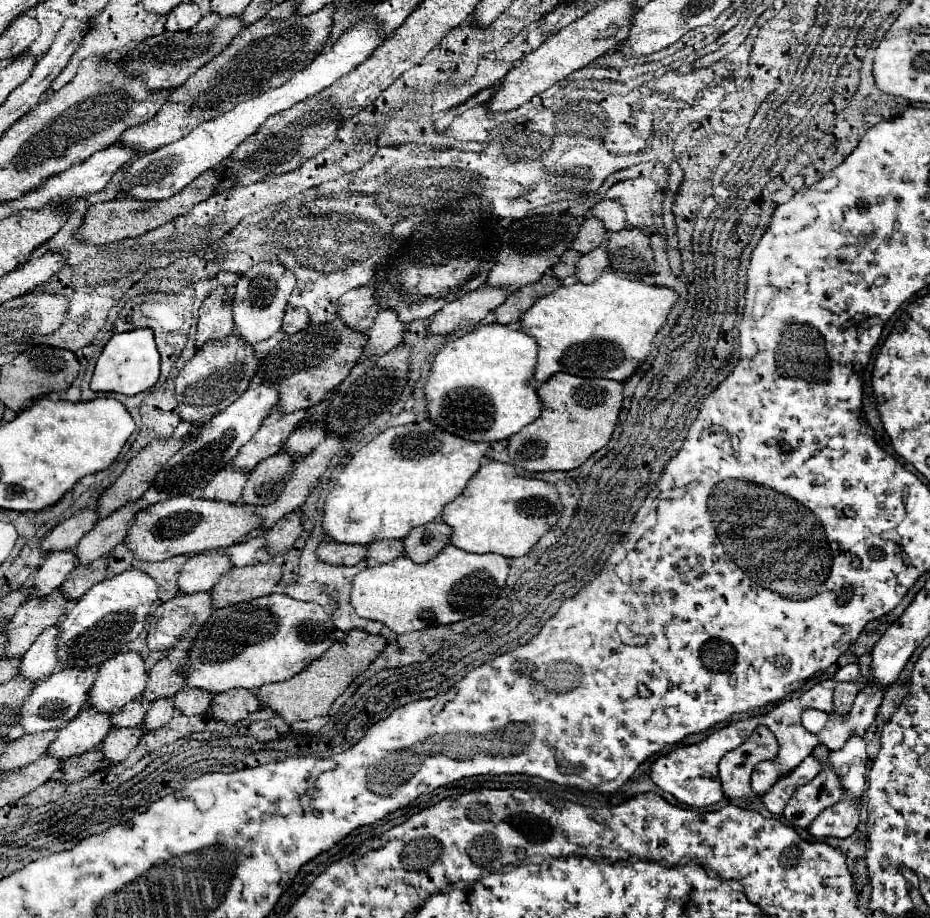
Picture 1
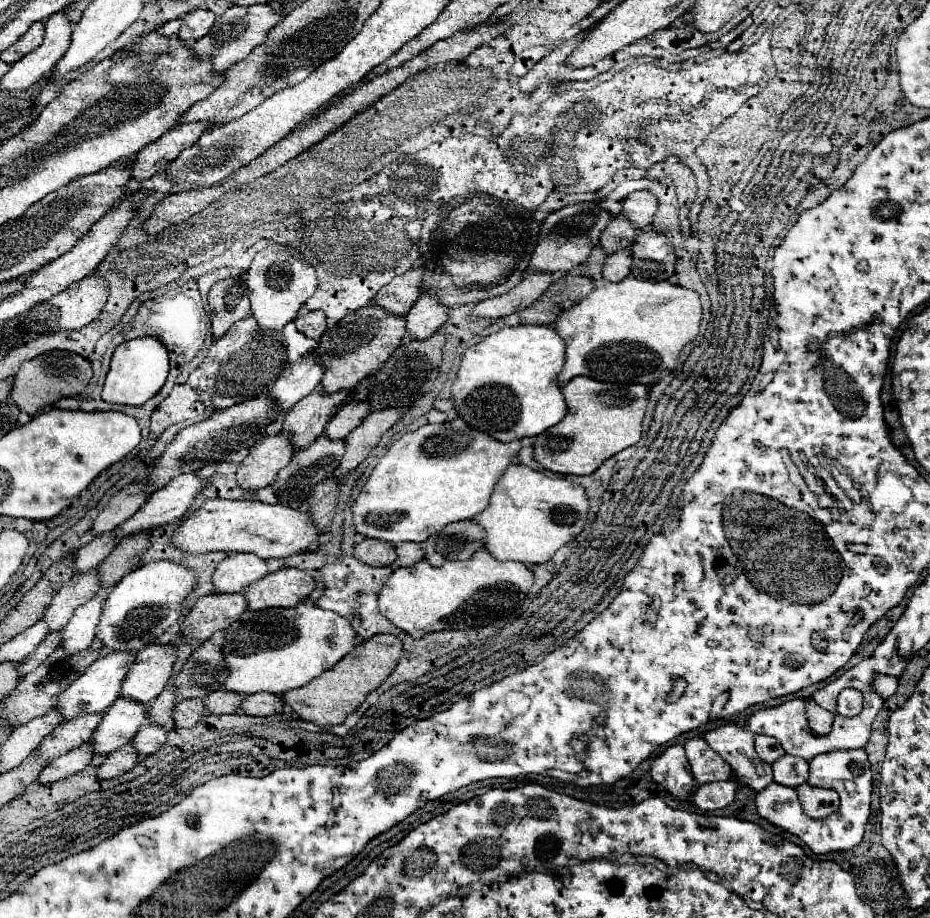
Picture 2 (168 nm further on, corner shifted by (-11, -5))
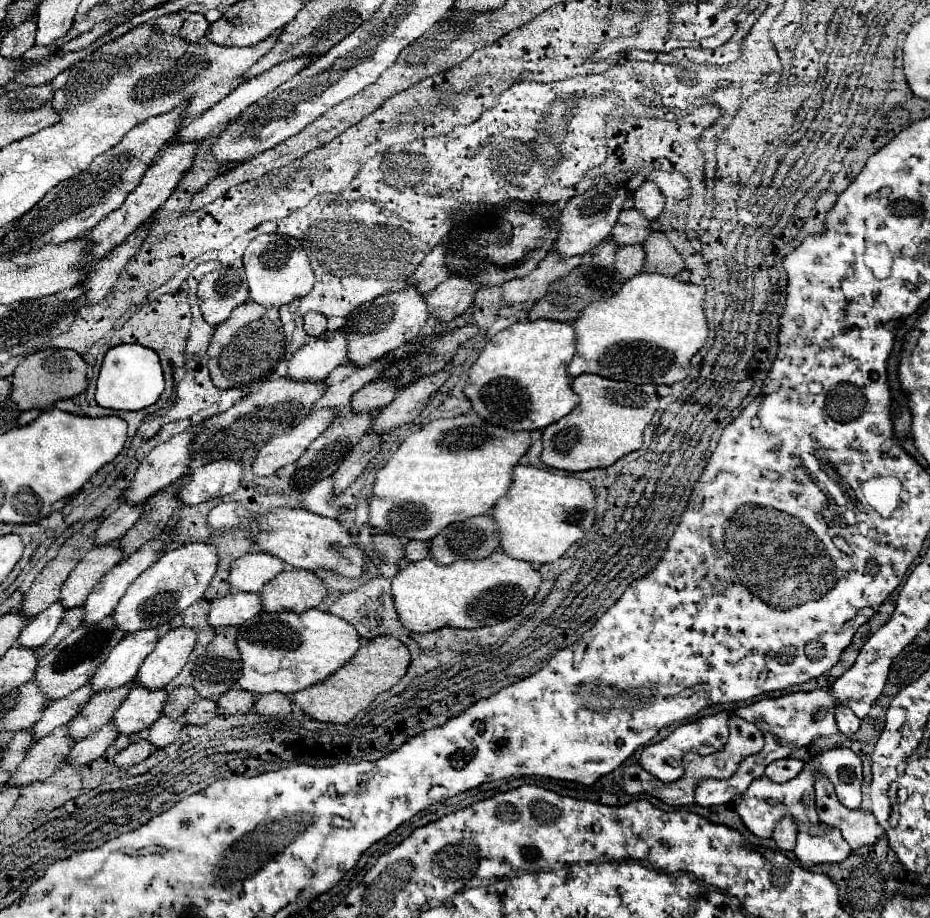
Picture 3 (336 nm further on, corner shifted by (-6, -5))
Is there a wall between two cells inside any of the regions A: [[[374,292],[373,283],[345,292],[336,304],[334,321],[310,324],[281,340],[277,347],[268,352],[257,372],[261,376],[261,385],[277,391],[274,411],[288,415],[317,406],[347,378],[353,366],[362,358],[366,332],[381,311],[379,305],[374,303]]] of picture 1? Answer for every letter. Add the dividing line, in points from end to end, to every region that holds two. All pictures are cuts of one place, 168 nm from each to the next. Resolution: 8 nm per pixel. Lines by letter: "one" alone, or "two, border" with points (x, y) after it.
A: two, border (336, 319), (340, 319), (355, 331), (365, 333)

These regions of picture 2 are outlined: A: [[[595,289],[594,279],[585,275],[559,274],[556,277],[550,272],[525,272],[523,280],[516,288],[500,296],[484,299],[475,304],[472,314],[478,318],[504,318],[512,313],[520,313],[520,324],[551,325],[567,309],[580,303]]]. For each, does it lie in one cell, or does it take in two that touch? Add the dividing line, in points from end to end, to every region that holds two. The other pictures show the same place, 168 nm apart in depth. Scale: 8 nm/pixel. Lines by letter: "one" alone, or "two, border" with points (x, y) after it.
A: two, border (554, 276), (549, 286), (539, 298), (519, 312)

